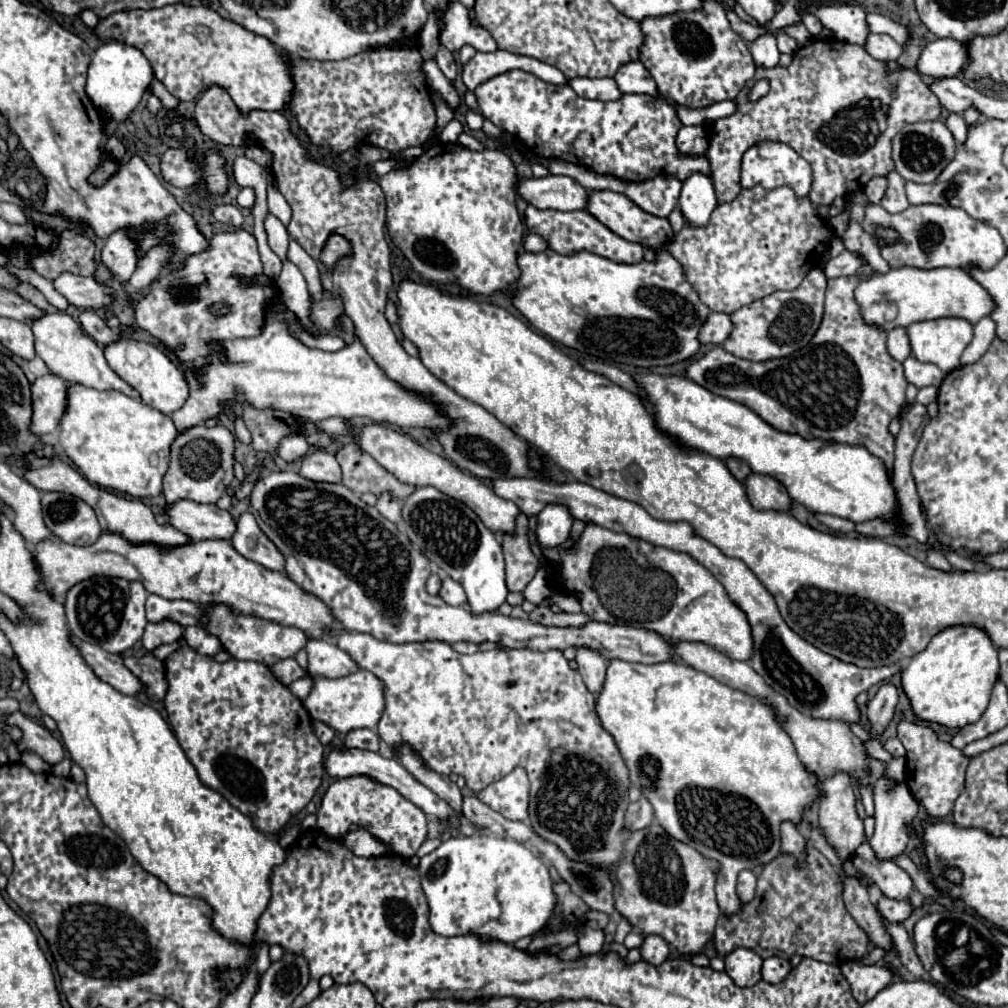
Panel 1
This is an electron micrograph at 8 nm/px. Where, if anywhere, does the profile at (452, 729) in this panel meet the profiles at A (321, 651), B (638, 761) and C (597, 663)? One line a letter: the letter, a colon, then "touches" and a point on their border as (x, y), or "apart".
A: touches (343, 650)
B: touches (700, 854)
C: touches (585, 684)

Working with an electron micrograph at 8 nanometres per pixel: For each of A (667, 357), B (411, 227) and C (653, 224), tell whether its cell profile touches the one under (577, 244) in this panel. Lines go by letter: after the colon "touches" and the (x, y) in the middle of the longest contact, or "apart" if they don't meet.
A: touches (596, 254)
B: touches (523, 223)
C: touches (612, 230)

